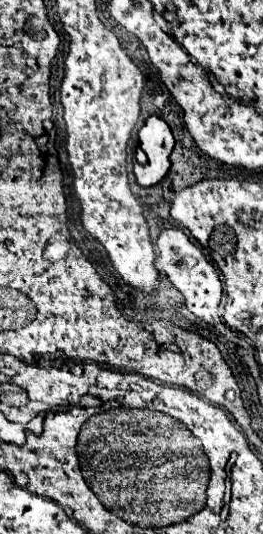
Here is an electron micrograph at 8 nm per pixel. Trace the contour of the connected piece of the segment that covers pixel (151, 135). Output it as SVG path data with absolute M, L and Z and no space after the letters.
M152 115L146 119L144 127L138 131L138 145L146 153L148 163L134 163L134 173L140 187L156 185L170 169L170 151L174 147L174 137L164 119Z

